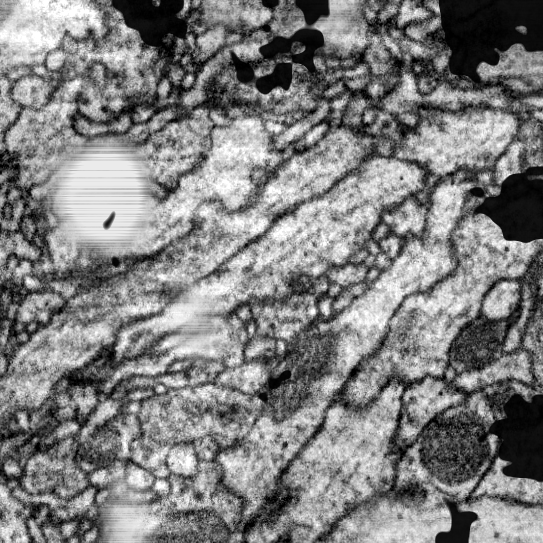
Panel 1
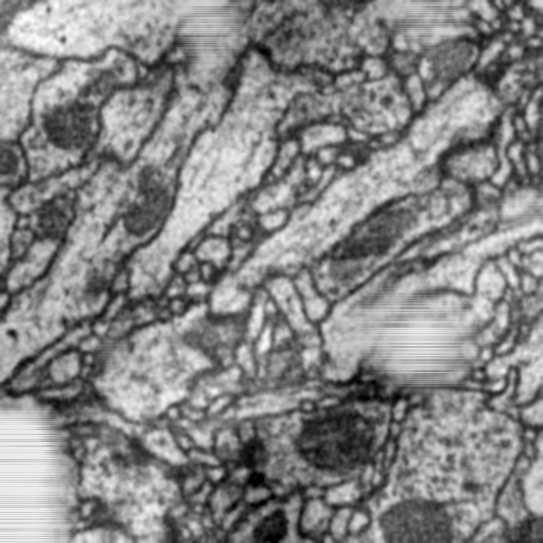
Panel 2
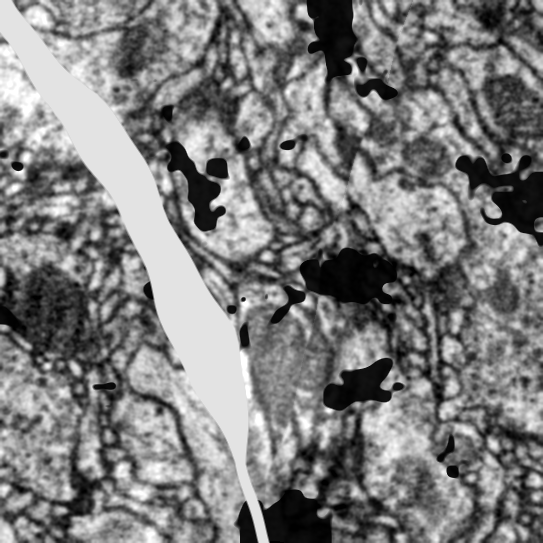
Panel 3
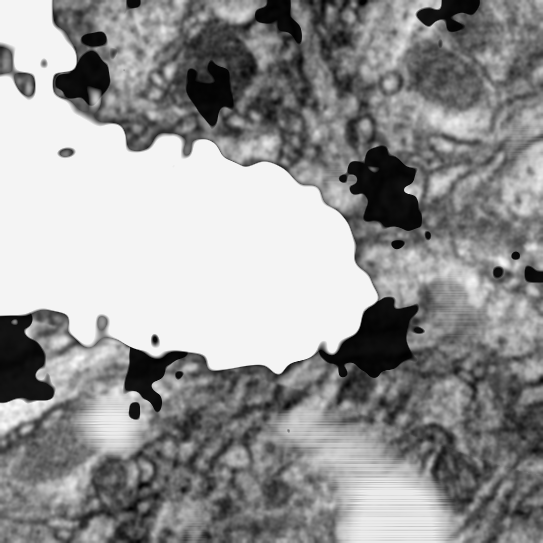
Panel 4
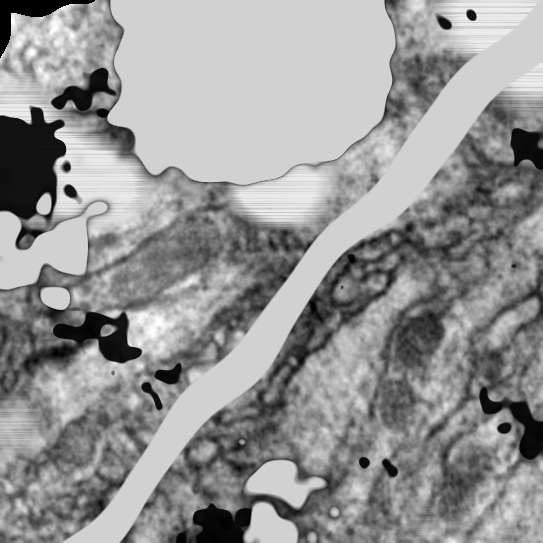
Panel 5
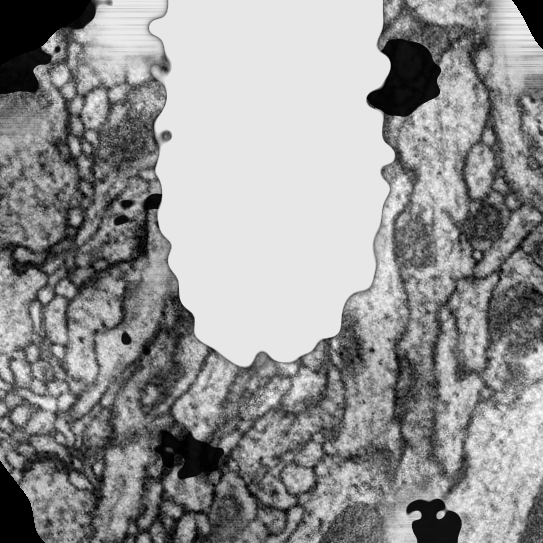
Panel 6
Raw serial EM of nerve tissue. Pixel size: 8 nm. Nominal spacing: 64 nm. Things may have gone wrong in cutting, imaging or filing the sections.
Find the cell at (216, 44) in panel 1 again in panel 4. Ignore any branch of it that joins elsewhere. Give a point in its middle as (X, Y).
(238, 9)

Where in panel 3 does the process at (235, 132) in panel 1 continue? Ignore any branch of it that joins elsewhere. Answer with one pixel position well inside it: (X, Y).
(231, 478)

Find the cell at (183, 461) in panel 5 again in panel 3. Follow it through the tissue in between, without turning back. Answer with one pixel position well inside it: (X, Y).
(451, 383)

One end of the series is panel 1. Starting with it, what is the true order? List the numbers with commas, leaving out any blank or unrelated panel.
1, 6, 2, 5, 3, 4

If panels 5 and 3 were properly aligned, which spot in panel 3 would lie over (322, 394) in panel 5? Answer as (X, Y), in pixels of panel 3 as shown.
(408, 228)

